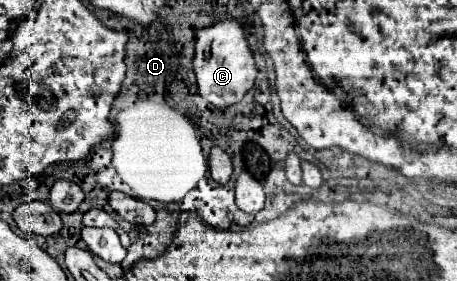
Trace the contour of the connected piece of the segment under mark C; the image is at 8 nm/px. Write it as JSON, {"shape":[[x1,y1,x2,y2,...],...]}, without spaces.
{"shape":[[219,18,211,26,197,30,193,72,197,76,197,90,201,98,217,108,227,108,239,102,253,88,257,66,253,60,253,52,247,44,247,34,239,20]]}

